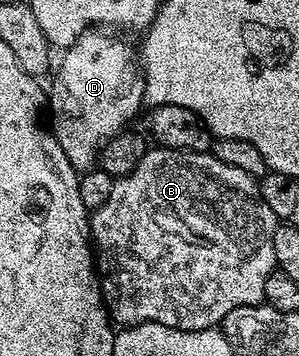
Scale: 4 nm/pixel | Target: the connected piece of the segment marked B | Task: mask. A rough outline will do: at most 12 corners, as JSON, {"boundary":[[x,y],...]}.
{"boundary":[[150,147],[89,235],[114,325],[264,301],[279,221],[212,151]]}

